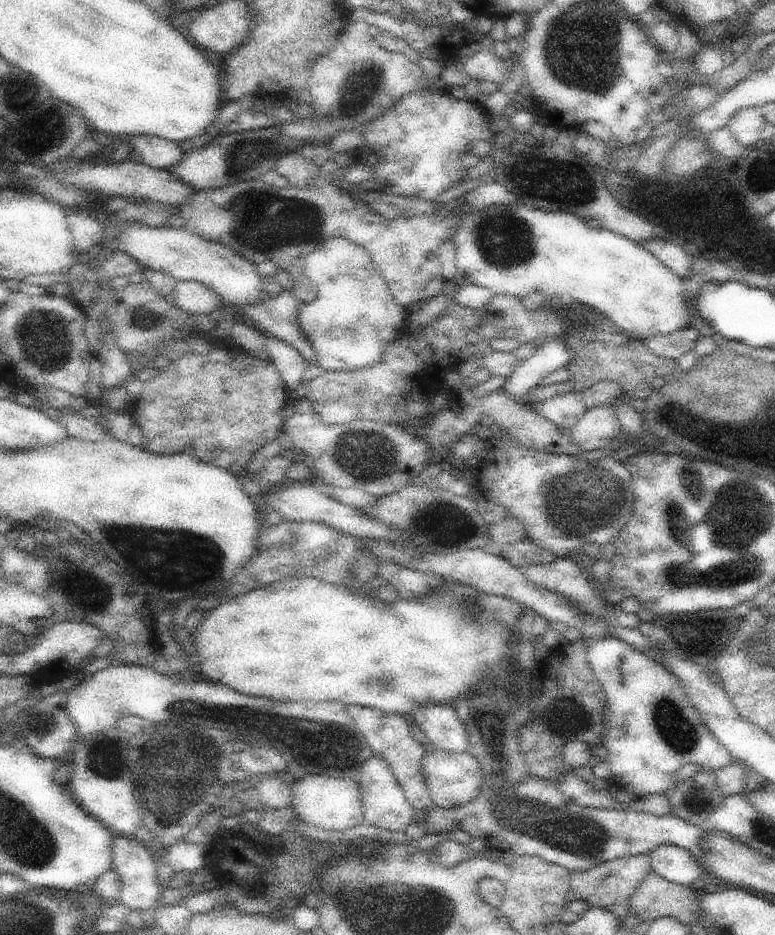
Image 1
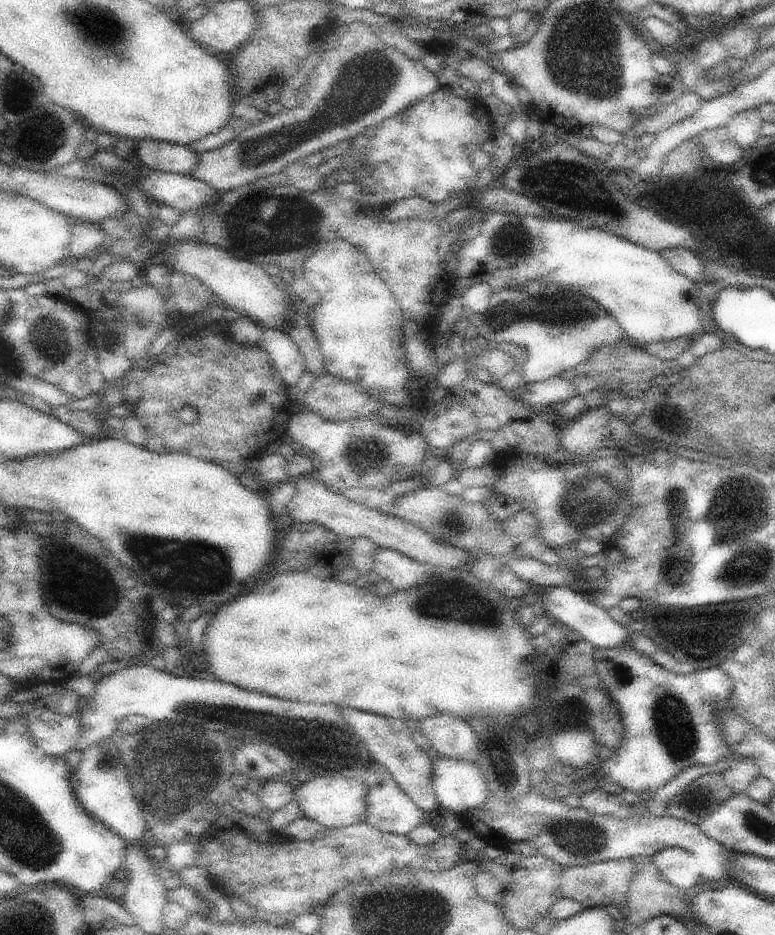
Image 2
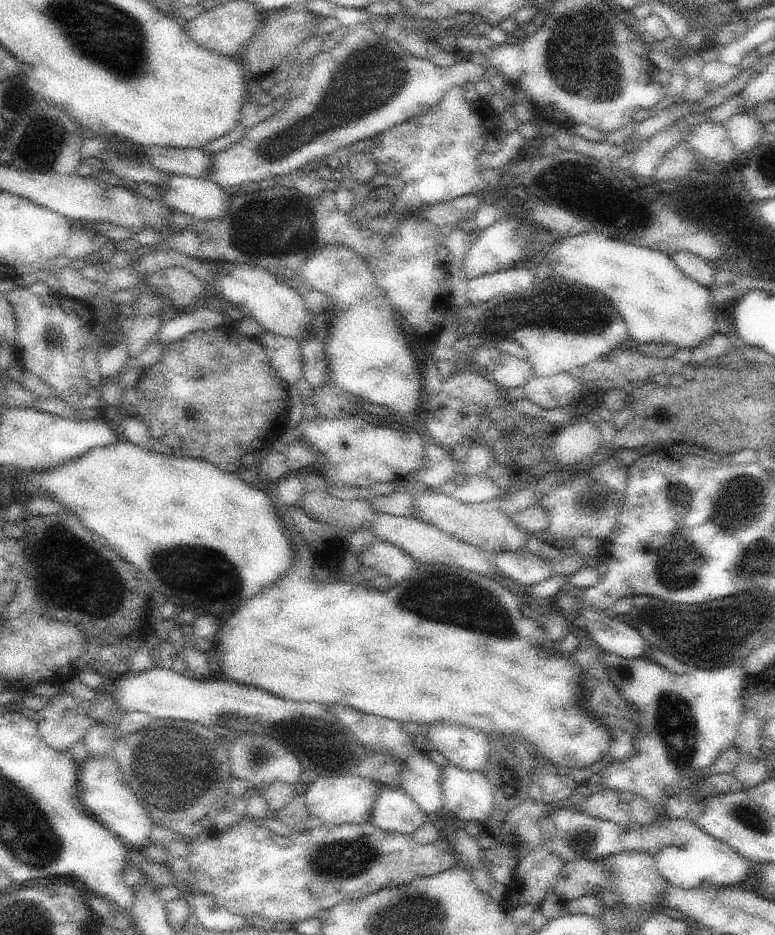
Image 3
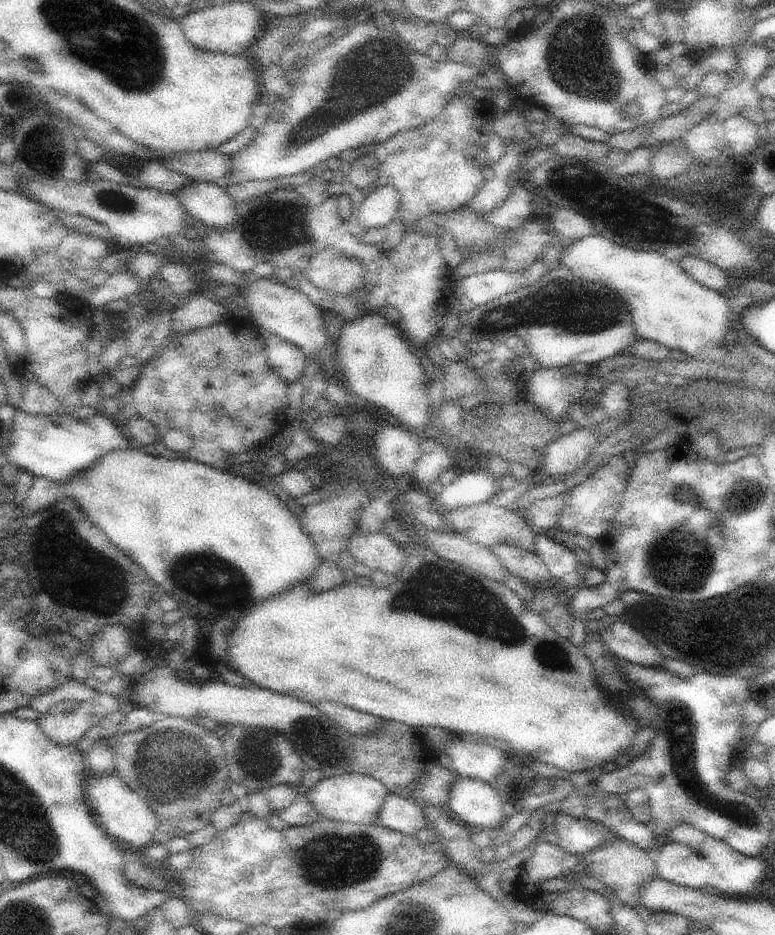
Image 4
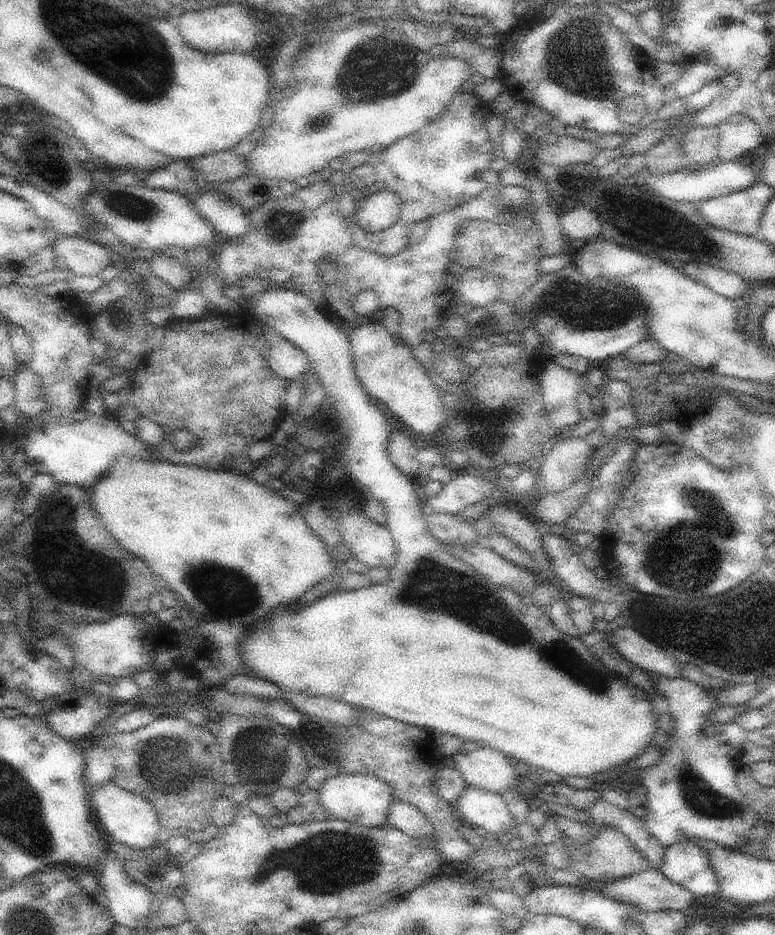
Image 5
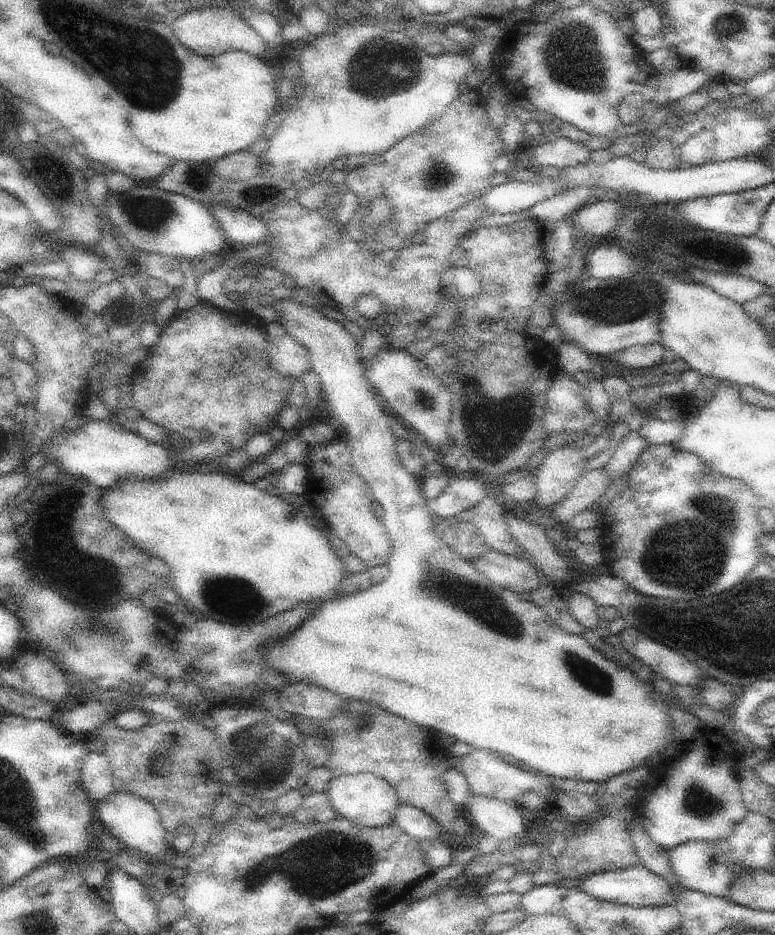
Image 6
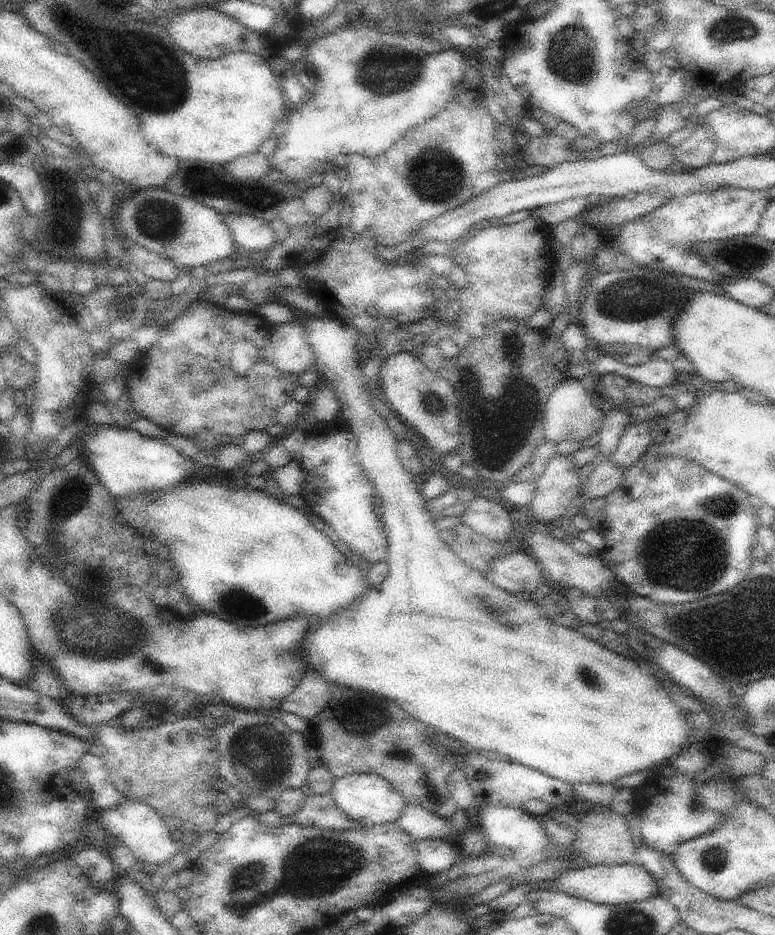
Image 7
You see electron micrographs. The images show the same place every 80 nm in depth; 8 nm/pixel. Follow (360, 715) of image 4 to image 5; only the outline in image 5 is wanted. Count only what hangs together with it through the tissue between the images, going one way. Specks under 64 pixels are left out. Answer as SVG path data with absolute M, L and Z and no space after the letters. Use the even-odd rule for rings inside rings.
M282 690L281 696L298 712L318 716L338 726L352 726L360 720L354 707L330 696L310 696L304 692L286 692L286 690Z

